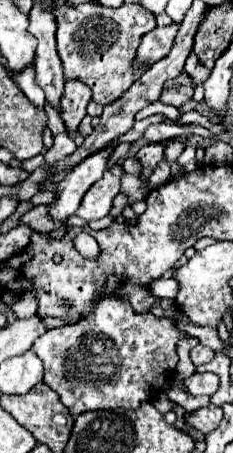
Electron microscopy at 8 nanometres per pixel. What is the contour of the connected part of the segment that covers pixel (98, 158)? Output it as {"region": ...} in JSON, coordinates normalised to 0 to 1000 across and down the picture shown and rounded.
{"region":[[[476,313],[451,327],[348,353],[330,366],[305,371],[305,380],[279,384],[279,393],[245,406],[245,442],[219,450],[219,481],[288,486],[330,468],[365,424],[442,389],[485,331],[494,318]]]}

